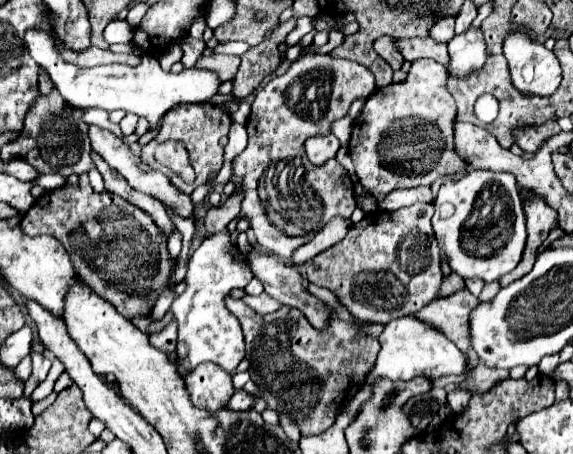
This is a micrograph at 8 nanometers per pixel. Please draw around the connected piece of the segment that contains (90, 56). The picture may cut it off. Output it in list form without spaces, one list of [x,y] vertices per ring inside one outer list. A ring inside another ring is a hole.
[[[57,40],[57,50],[63,54],[63,58],[67,58],[67,62],[77,64],[77,66],[99,66],[99,64],[113,64],[113,62],[123,62],[123,64],[137,66],[141,62],[141,58],[137,58],[137,56],[115,54],[111,50],[99,50],[95,46],[89,46],[83,52],[73,52],[73,50],[67,50],[61,44],[61,40]]]

